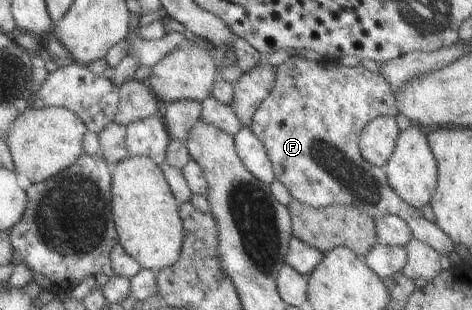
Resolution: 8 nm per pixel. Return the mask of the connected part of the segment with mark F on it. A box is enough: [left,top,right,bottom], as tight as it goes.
[248,53,454,257]

